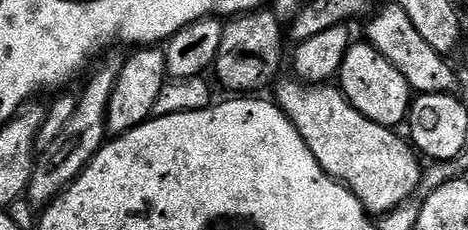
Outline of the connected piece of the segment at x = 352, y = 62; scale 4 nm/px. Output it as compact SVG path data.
M370 43L362 44L352 44L351 50L345 55L337 78L338 88L347 96L347 102L361 111L361 115L373 123L384 125L386 129L395 129L402 121L404 124L408 120L413 91L405 75L401 75L401 71L397 71L397 67L393 67L385 55L381 55Z

